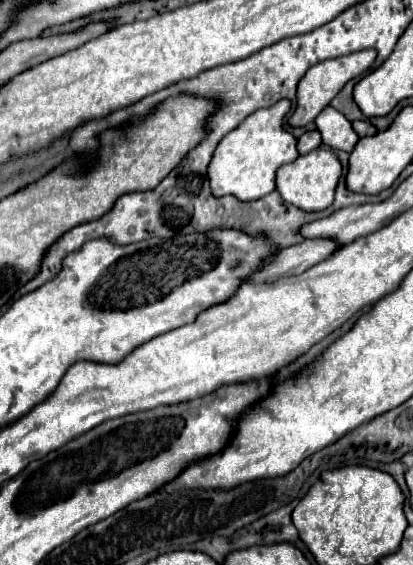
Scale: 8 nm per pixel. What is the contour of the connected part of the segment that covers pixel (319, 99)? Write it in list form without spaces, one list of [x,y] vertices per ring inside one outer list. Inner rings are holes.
[[[362,50],[362,52],[354,52],[348,56],[340,56],[340,58],[332,58],[332,60],[324,60],[320,64],[314,64],[298,84],[298,106],[288,120],[290,126],[306,126],[308,122],[312,122],[332,102],[332,98],[344,88],[344,84],[348,80],[352,80],[372,68],[376,54],[378,54],[376,50]]]

